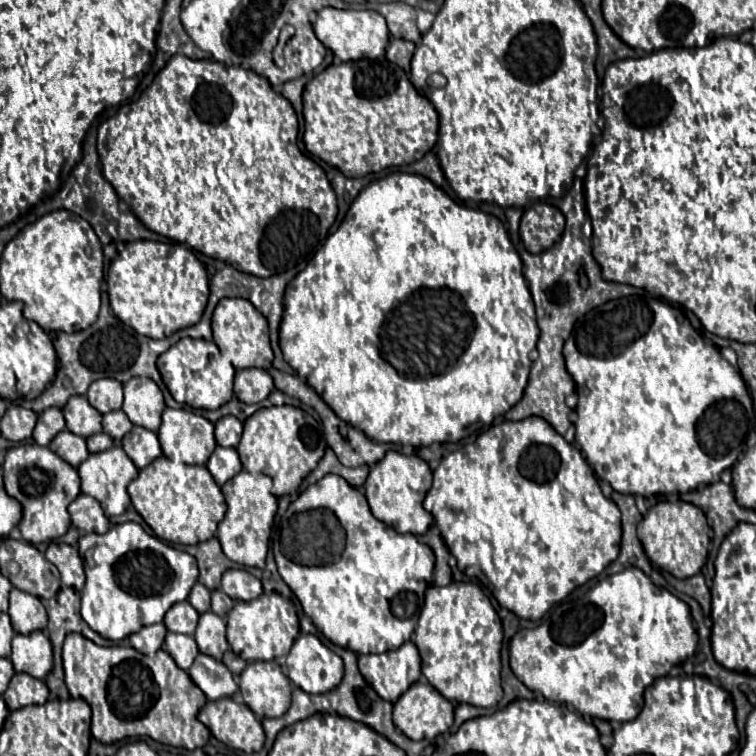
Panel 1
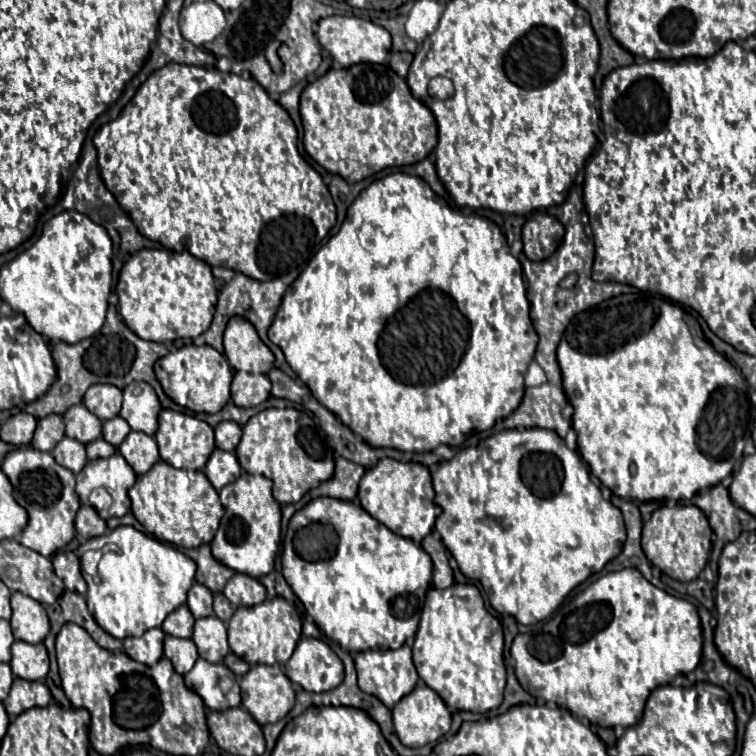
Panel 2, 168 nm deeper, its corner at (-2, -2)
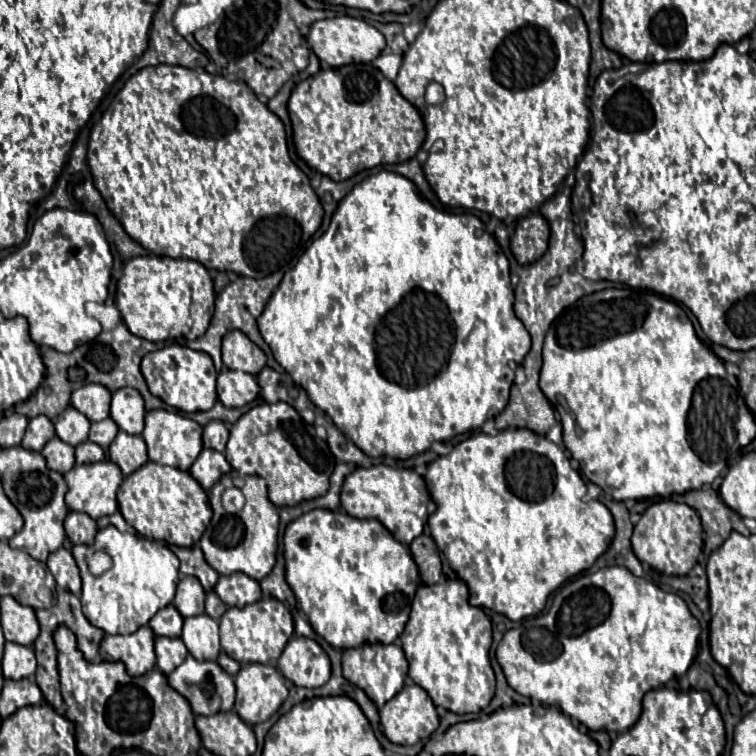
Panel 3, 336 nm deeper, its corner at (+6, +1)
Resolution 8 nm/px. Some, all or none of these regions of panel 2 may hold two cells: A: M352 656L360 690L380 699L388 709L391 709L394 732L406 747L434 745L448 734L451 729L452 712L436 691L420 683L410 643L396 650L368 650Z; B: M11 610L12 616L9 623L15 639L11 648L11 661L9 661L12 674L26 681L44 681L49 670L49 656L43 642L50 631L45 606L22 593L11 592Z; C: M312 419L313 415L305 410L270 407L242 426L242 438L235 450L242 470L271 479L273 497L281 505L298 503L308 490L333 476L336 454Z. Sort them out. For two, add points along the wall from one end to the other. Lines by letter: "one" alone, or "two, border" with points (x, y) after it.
A: two, border (419, 682), (404, 695), (391, 710)
B: two, border (15, 640), (29, 642), (42, 643)
C: one

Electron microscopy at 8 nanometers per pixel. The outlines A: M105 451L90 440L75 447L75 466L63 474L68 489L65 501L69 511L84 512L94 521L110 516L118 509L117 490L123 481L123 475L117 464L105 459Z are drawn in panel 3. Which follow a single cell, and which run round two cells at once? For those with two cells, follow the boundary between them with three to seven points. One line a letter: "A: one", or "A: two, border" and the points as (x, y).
A: two, border (103, 460), (99, 459), (75, 465)

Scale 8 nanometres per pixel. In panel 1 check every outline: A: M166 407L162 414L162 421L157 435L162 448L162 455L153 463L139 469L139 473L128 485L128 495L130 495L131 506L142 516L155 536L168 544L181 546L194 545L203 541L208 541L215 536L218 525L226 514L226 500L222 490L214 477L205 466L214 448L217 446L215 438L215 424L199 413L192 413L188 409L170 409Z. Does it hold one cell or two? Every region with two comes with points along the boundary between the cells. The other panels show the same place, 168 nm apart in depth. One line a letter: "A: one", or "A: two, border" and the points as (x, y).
A: two, border (162, 454), (168, 458), (188, 464), (204, 465)

